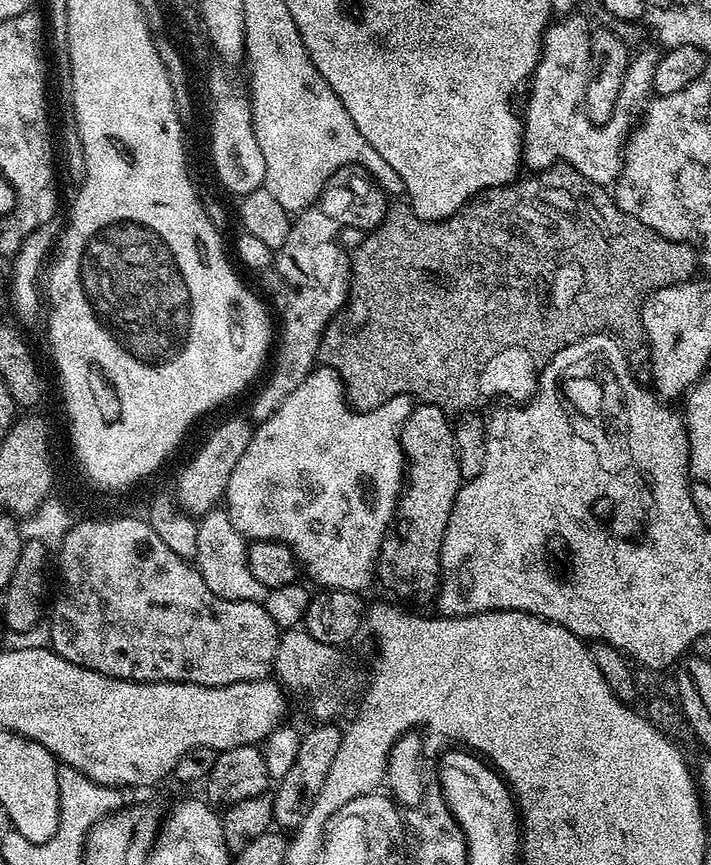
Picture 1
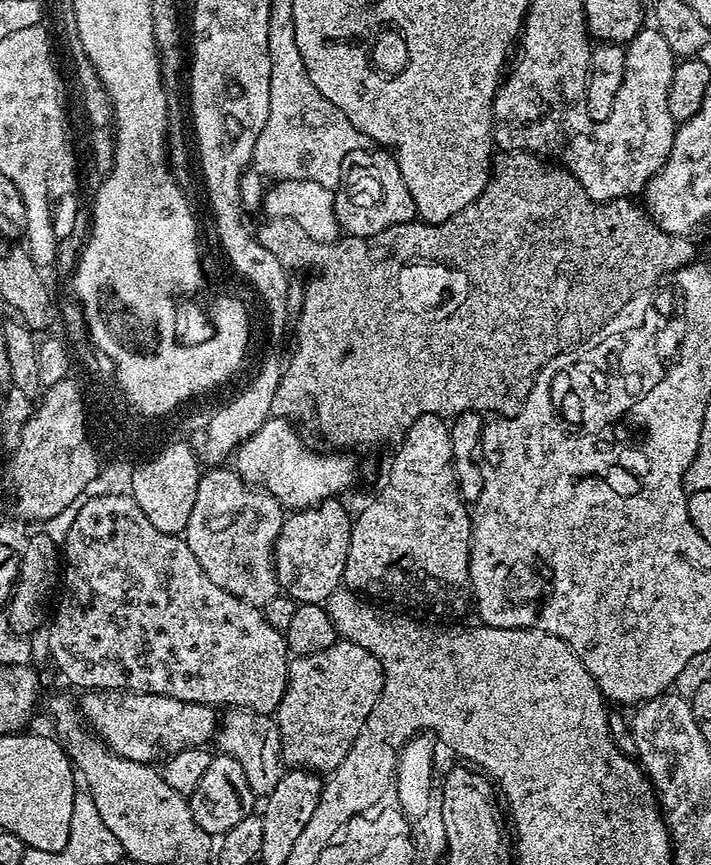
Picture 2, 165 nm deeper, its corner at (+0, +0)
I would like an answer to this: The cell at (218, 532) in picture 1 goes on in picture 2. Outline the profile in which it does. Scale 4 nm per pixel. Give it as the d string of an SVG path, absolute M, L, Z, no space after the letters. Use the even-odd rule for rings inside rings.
M209 467L198 482L194 510L190 510L190 520L186 522L182 535L190 550L194 550L198 566L202 566L202 570L210 574L211 580L222 586L222 590L251 604L263 606L281 591L275 570L275 540L282 530L285 517L284 505L263 488L247 484L231 467Z

